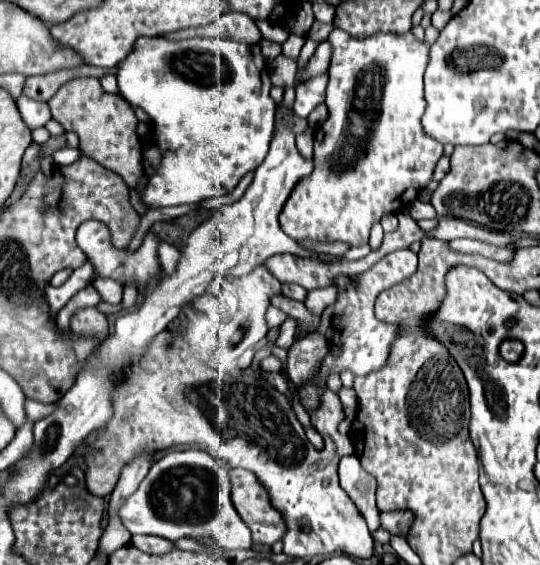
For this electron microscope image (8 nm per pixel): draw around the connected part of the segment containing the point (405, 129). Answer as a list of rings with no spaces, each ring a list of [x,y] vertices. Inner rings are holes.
[[[335,28],[327,42],[333,48],[327,86],[328,118],[316,130],[317,146],[313,154],[313,172],[295,184],[287,198],[279,224],[291,238],[311,238],[317,242],[347,242],[351,246],[365,244],[369,240],[371,224],[383,214],[395,214],[409,202],[413,202],[419,190],[427,188],[433,178],[437,160],[443,154],[443,146],[425,134],[421,116],[425,112],[423,96],[423,72],[427,66],[429,46],[419,42],[413,32],[405,34],[375,34],[367,40],[355,40],[347,32]]]

